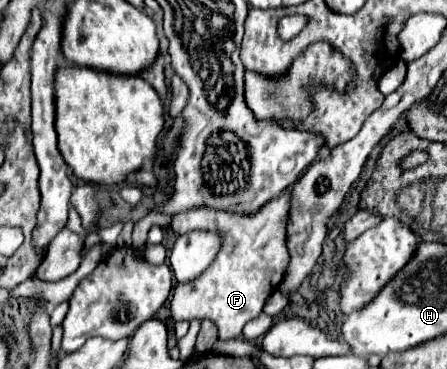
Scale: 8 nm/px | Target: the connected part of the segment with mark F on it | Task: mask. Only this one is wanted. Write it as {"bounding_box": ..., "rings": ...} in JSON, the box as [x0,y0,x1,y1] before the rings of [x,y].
{"bounding_box":[170,191,292,341],"rings":[[[284,191],[282,195],[260,207],[260,211],[248,215],[212,207],[192,207],[188,211],[172,215],[170,227],[174,233],[184,233],[190,229],[210,229],[222,231],[224,235],[224,245],[212,265],[204,271],[204,275],[198,275],[192,283],[176,285],[170,303],[174,321],[192,321],[196,317],[204,317],[216,323],[218,338],[222,341],[242,335],[246,321],[262,313],[266,299],[272,295],[272,291],[276,291],[290,263],[290,253],[286,247],[286,219],[290,211],[290,199],[292,193]]]}

